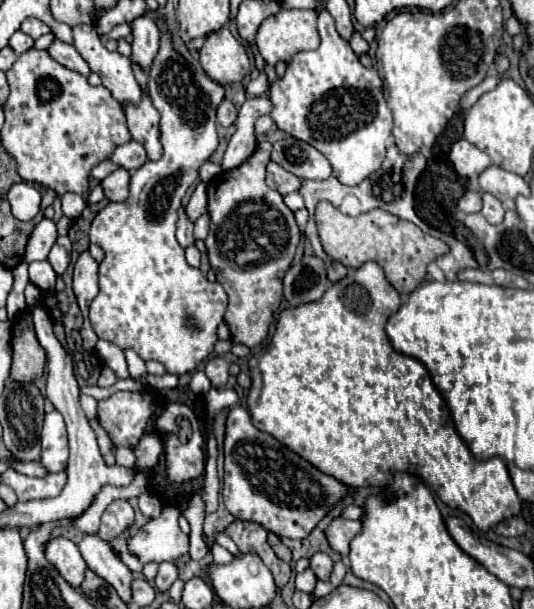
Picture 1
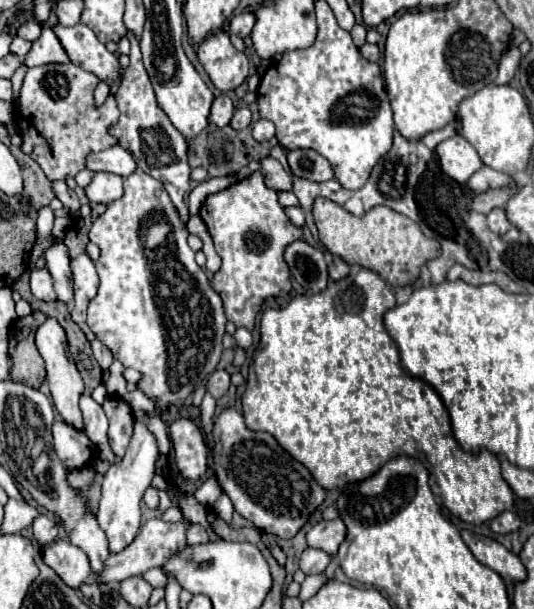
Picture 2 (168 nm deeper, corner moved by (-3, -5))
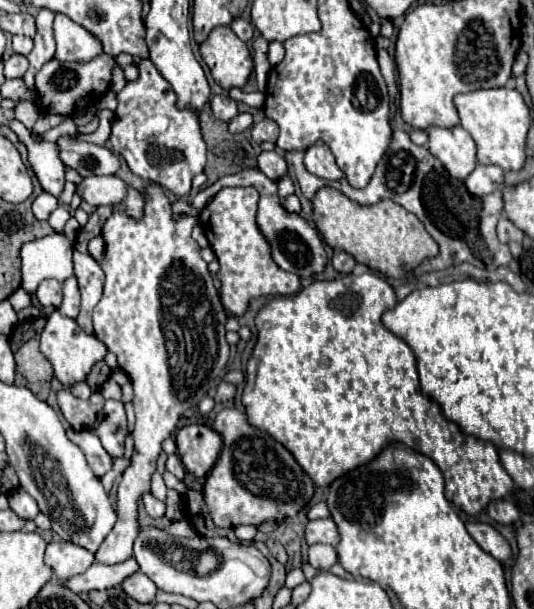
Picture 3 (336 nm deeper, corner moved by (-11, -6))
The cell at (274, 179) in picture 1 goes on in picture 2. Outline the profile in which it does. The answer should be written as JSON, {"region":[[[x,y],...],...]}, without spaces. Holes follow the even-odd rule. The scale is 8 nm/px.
{"region":[[[273,157],[261,159],[261,173],[265,177],[265,185],[275,191],[289,191],[291,189],[291,173],[287,173],[281,163]]]}

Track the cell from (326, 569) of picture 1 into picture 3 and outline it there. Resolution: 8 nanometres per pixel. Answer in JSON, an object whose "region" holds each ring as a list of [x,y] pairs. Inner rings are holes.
{"region":[[[313,544],[309,546],[309,564],[315,570],[327,572],[337,562],[337,550],[329,544]]]}

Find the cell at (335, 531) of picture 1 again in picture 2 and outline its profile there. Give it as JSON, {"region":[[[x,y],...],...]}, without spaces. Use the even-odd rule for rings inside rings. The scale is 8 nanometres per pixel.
{"region":[[[333,519],[333,521],[319,521],[317,525],[313,525],[307,535],[305,541],[309,547],[319,547],[323,551],[327,551],[329,555],[335,555],[335,551],[339,549],[339,543],[343,543],[347,529],[343,527],[341,519]]]}

